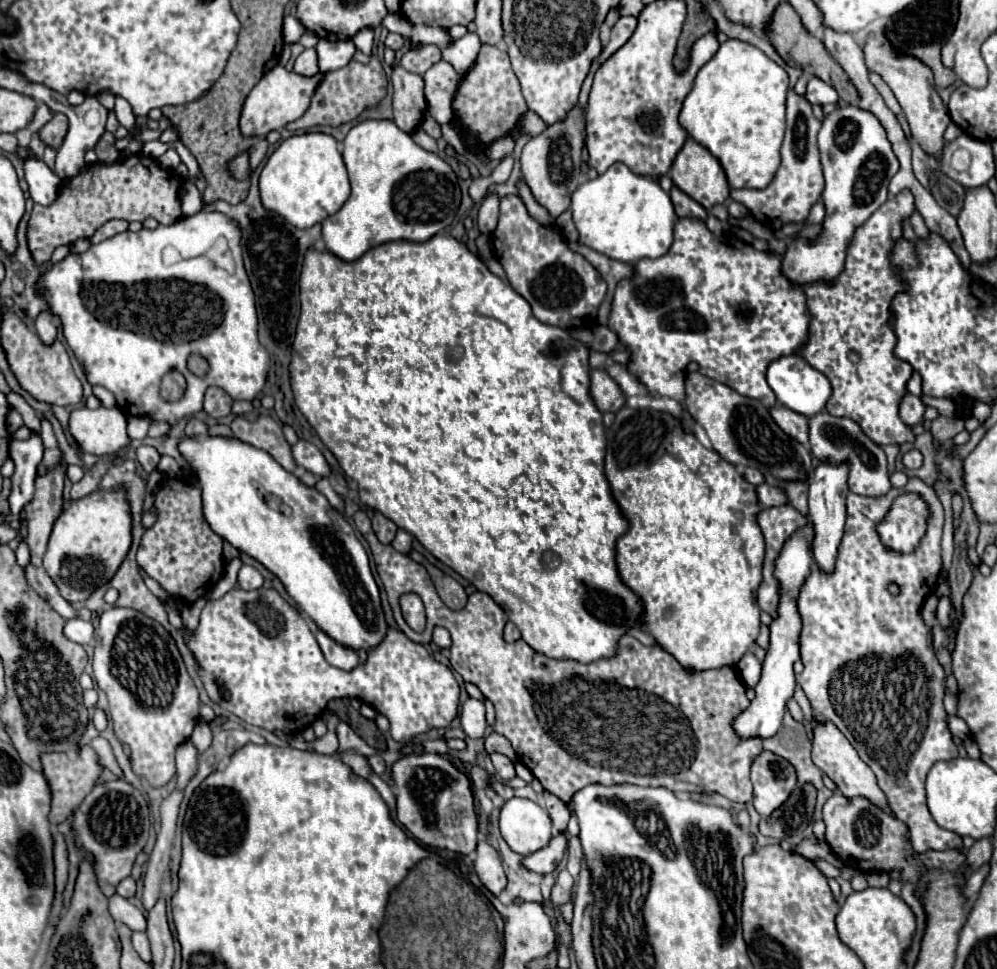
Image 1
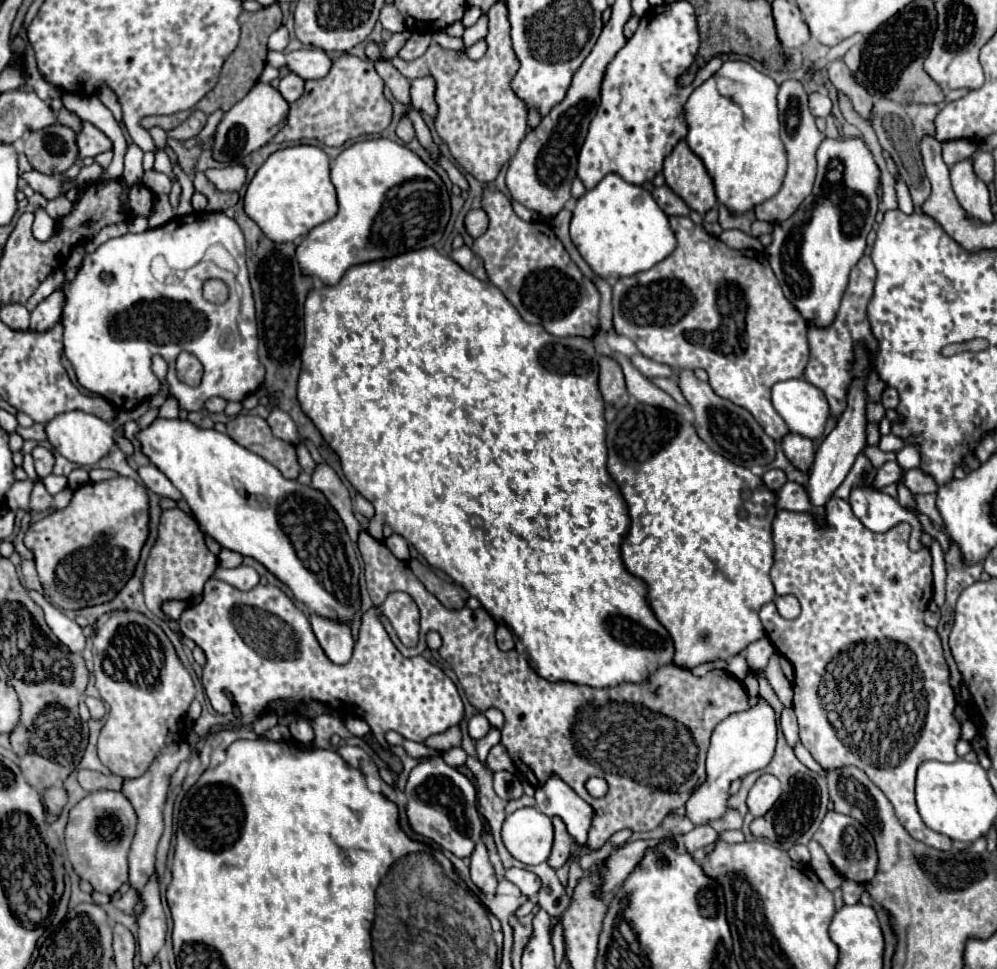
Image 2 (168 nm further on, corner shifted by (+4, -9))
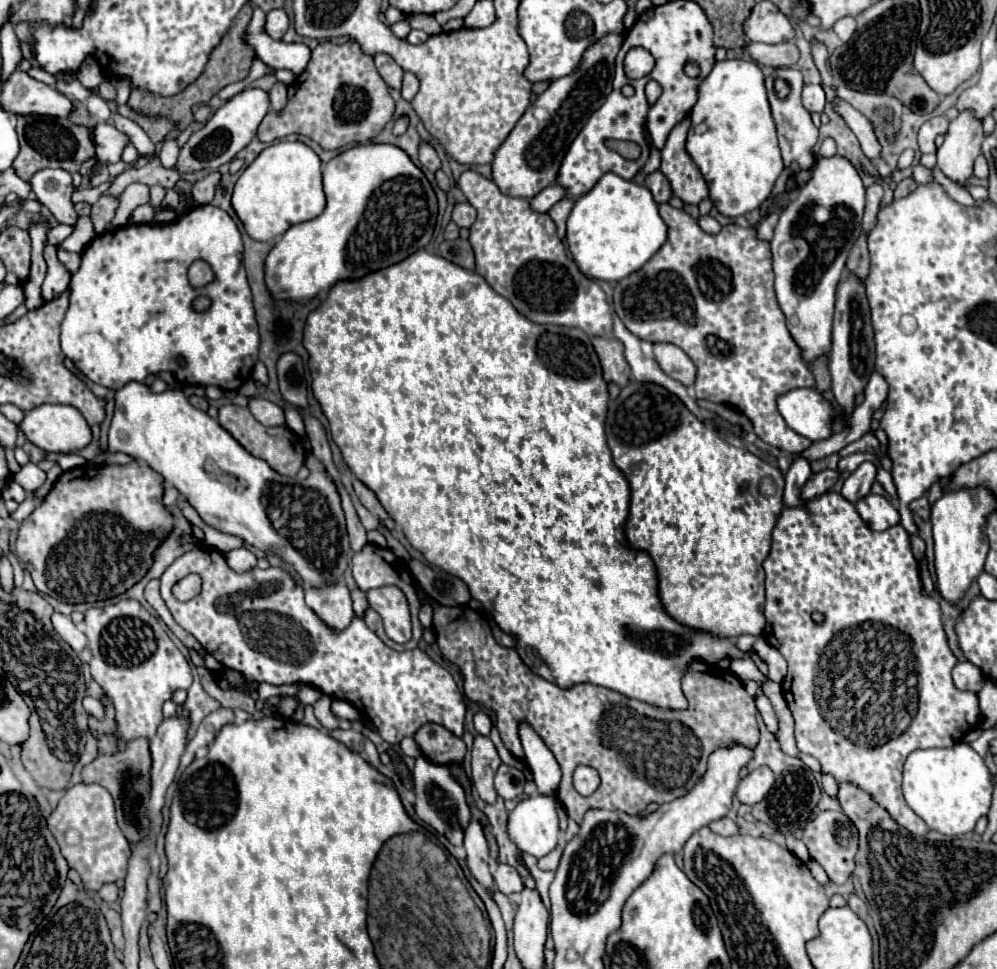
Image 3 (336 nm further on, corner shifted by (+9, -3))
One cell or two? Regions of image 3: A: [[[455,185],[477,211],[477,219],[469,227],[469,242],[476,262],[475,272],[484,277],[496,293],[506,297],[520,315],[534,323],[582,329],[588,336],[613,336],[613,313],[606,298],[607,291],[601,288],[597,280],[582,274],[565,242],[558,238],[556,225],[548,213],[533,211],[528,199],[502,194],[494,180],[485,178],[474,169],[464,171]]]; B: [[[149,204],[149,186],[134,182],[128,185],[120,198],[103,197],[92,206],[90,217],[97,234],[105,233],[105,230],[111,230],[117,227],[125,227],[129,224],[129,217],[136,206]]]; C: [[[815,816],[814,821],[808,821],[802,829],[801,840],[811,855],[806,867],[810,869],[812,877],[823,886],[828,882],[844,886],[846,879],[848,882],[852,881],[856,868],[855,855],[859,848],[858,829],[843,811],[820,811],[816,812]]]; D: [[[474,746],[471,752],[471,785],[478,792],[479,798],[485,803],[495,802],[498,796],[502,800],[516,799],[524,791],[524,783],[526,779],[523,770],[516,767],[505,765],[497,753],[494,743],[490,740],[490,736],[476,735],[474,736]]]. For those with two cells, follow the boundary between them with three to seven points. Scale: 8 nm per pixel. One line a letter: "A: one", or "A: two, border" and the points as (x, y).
A: one
B: two, border (119, 198), (114, 215), (107, 223), (105, 229)
C: two, border (811, 858), (825, 870), (831, 881)
D: two, border (503, 762), (496, 769), (492, 779), (495, 792), (498, 795)

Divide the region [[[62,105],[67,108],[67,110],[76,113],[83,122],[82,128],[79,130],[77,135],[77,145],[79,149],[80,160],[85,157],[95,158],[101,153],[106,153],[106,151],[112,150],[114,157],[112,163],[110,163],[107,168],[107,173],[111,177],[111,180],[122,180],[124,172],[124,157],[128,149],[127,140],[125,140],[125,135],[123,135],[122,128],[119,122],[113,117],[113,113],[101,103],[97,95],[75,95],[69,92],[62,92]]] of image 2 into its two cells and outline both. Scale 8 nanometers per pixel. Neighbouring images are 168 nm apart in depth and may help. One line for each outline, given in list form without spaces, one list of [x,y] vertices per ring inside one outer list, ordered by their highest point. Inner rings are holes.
[[[62,92],[60,97],[62,98],[62,105],[67,110],[76,113],[82,122],[92,123],[111,139],[114,157],[107,168],[107,173],[109,173],[111,180],[122,180],[124,157],[128,149],[128,143],[119,122],[113,117],[113,113],[101,103],[97,95],[82,96]]]
[[[83,122],[77,135],[77,145],[80,160],[85,157],[95,158],[101,153],[113,150],[111,139],[89,122]]]

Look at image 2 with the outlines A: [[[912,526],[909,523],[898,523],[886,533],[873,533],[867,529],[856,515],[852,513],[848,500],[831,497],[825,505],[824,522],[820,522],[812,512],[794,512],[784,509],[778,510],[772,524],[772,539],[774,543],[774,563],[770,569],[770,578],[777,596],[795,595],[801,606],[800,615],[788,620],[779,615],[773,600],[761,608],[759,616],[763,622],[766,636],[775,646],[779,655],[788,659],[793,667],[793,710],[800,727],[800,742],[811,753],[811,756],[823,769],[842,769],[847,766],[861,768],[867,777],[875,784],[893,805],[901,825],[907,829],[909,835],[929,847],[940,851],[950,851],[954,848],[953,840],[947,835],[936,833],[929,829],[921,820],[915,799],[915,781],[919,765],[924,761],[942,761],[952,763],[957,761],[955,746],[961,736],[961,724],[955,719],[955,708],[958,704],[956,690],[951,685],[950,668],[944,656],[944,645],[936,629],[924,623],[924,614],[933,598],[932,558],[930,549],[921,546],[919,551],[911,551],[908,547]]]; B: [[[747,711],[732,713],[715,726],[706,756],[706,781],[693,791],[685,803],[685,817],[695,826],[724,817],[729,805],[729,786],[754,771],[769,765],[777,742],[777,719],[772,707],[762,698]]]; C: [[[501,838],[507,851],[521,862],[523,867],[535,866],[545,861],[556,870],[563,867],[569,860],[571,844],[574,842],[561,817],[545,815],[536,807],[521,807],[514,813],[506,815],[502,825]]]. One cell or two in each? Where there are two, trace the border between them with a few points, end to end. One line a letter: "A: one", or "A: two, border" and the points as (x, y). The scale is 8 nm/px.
A: one
B: one
C: two, border (552, 816), (553, 841), (546, 859), (547, 861)

